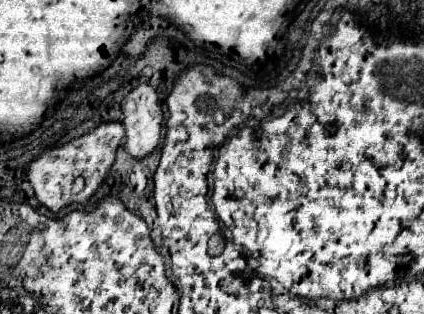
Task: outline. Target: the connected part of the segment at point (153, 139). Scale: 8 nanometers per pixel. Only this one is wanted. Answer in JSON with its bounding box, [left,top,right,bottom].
[122,83,162,159]

